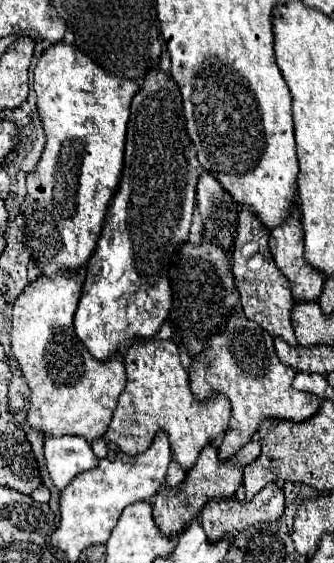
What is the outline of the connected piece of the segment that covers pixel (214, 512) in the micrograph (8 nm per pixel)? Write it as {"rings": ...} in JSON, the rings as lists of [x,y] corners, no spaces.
{"rings":[[[274,484],[274,486],[266,486],[264,490],[260,490],[252,502],[238,502],[236,498],[230,498],[228,502],[208,502],[208,506],[200,514],[200,520],[208,536],[208,542],[220,542],[224,538],[236,538],[242,530],[246,530],[252,524],[280,520],[284,514],[284,508],[286,508],[284,492],[278,488],[278,484]]]}

